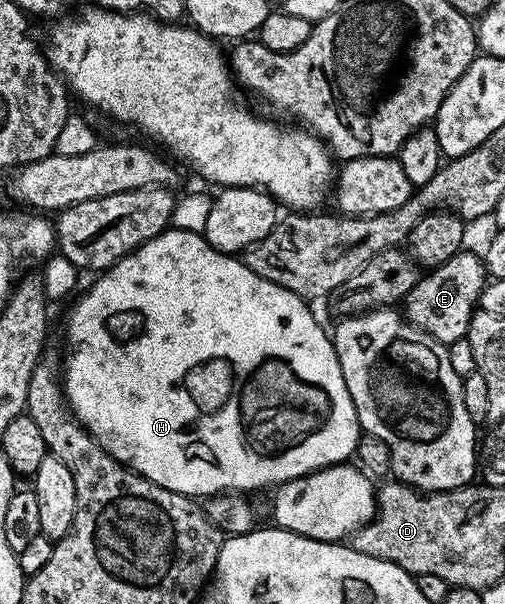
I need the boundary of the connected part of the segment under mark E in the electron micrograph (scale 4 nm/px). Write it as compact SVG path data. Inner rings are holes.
M461 249L457 255L451 255L448 260L440 267L433 267L427 273L421 274L418 285L410 289L410 293L402 301L402 311L408 322L415 324L420 330L431 335L445 345L457 343L458 340L465 338L468 333L468 326L471 317L478 310L480 295L486 286L486 272L484 260L479 254L476 255L469 249Z

